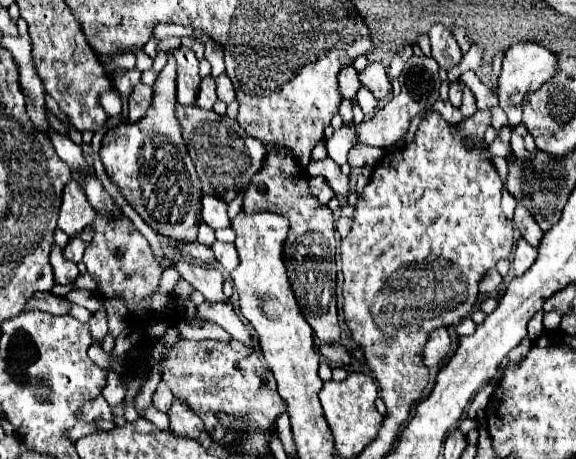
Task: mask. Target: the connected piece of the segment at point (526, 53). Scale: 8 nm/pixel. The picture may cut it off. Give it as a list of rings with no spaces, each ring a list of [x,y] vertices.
[[[514,44],[514,48],[508,48],[504,62],[502,62],[502,72],[498,76],[498,98],[500,98],[500,108],[506,112],[508,120],[512,126],[518,126],[522,120],[522,98],[530,90],[538,90],[554,72],[558,70],[558,56],[556,52],[546,52],[542,44]]]

